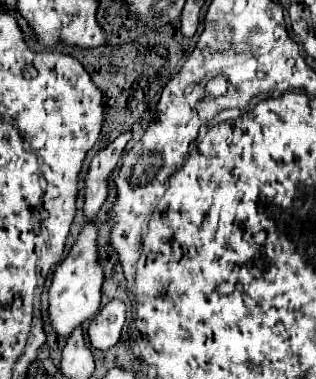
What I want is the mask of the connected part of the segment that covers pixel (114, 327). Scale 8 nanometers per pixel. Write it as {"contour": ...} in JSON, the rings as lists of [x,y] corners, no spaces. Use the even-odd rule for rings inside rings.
{"contour":[[[114,299],[106,303],[90,321],[90,327],[88,327],[88,337],[92,347],[96,349],[114,347],[120,339],[124,319],[126,319],[126,305],[122,301]]]}

